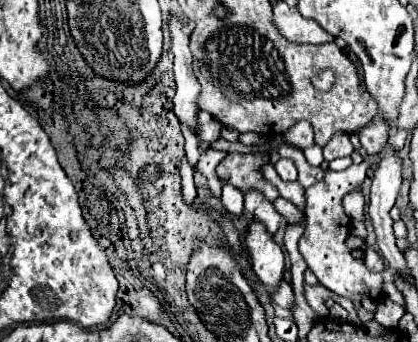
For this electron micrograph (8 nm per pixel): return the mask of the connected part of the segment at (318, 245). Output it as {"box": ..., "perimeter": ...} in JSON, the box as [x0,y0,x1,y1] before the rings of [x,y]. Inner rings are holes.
{"box":[299,154,383,301],"perimeter":[[[376,154],[366,158],[361,165],[351,165],[343,171],[327,171],[327,175],[319,183],[307,187],[307,191],[305,191],[307,227],[305,227],[303,237],[299,239],[299,251],[323,287],[327,287],[329,291],[333,291],[339,297],[353,299],[353,301],[361,301],[363,297],[371,297],[377,301],[383,295],[381,293],[383,275],[369,271],[363,261],[359,261],[351,255],[351,249],[345,243],[349,237],[351,217],[347,217],[343,211],[343,197],[355,185],[363,183],[365,171],[371,164],[379,163],[380,159],[380,155]]]}

